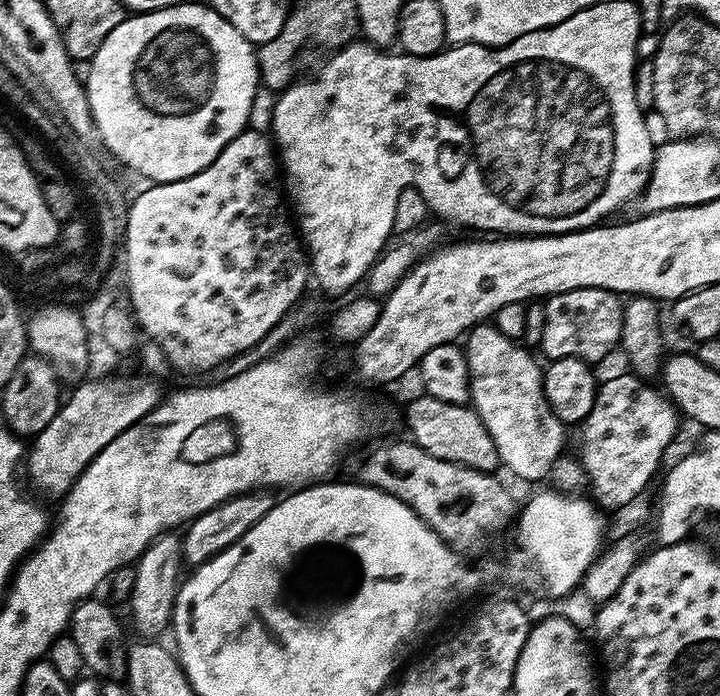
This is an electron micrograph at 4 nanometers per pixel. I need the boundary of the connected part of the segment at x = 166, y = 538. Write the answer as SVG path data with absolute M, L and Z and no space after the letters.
M175 531L165 532L153 542L140 559L135 561L134 588L130 597L132 624L144 638L156 638L159 632L167 633L172 623L176 592L182 583L182 540Z

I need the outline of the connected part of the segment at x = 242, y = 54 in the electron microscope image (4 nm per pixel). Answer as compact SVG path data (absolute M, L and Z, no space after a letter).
M182 2L178 6L129 15L121 24L114 26L114 30L110 30L110 34L106 34L102 46L98 46L98 50L92 55L87 68L86 87L90 98L90 110L96 123L98 140L101 140L126 167L133 168L140 176L145 176L148 182L157 184L190 178L201 172L206 166L210 166L210 162L214 162L214 158L218 158L218 154L222 154L226 145L234 138L238 138L238 134L248 128L250 110L254 106L254 94L262 84L260 64L256 60L254 45L246 38L242 38L242 34L238 34L238 30L234 30L234 26L230 26L230 22L226 22L226 18L222 18L222 14L215 12L207 3Z

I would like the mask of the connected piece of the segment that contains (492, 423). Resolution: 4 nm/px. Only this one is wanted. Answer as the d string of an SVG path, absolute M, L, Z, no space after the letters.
M484 322L479 326L471 329L470 335L467 337L466 355L468 358L468 390L470 393L471 407L476 409L476 412L482 418L482 422L486 426L486 430L490 430L490 438L494 438L494 446L498 446L498 454L500 455L501 465L506 469L509 468L516 476L521 476L524 480L541 480L547 477L548 472L552 468L552 463L561 456L565 451L564 448L564 432L566 432L566 425L552 413L552 408L548 404L547 398L544 396L544 374L541 365L536 365L536 360L531 356L529 349L523 343L511 340L508 336L503 336L496 328L491 328L491 323Z

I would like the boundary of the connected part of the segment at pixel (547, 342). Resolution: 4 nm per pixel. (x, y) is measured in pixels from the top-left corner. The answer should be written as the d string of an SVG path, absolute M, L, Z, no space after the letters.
M579 288L566 290L562 294L547 297L542 304L544 319L539 333L539 347L544 348L549 361L558 358L578 358L597 362L613 347L619 345L622 334L624 304L621 297L614 292L601 288Z

